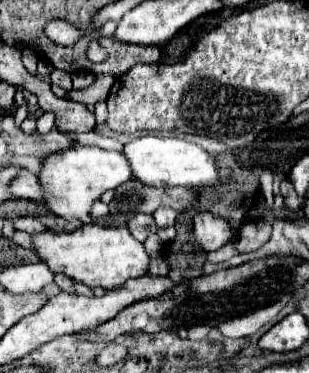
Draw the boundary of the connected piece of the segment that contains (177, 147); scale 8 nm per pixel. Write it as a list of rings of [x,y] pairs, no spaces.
[[[142,136],[124,144],[122,154],[126,156],[132,178],[142,182],[144,186],[184,186],[184,188],[202,188],[214,186],[218,182],[218,168],[214,164],[214,156],[202,150],[198,144],[186,142],[182,138],[168,136]]]

